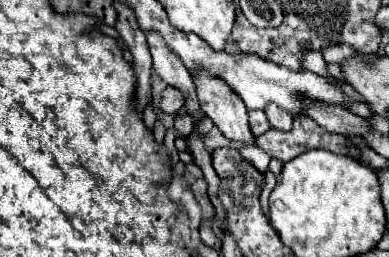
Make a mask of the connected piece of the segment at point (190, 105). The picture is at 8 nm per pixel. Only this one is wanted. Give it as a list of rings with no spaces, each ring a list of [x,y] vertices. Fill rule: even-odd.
[[[149,31],[147,33],[147,45],[149,45],[149,51],[153,55],[153,69],[155,69],[155,73],[165,83],[177,87],[185,95],[185,107],[187,107],[189,115],[195,119],[195,123],[199,123],[201,121],[197,117],[199,103],[197,103],[195,83],[193,83],[189,71],[185,69],[185,65],[177,57],[177,53],[173,53],[169,49],[169,45],[161,39],[161,35],[157,35],[157,31]]]

